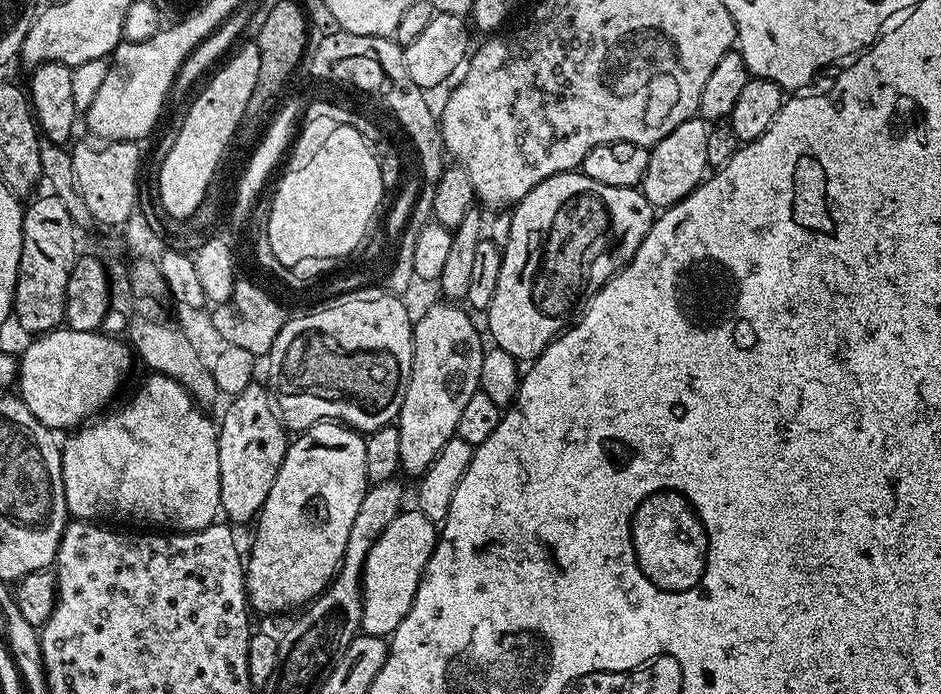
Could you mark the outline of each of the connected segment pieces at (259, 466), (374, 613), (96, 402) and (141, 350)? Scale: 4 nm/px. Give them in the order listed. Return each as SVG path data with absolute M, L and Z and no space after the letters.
M253 382L241 393L231 397L230 405L224 412L224 421L219 421L218 466L220 467L220 510L231 523L253 521L260 515L260 507L266 502L266 494L270 494L270 486L274 486L274 478L278 478L278 470L282 466L284 456L290 443L289 433L280 422L280 417L270 399L270 392L263 383Z
M401 510L382 530L364 563L364 613L360 627L365 636L391 637L414 602L422 574L434 554L438 525L419 510Z
M61 326L53 332L42 332L35 338L29 339L32 341L25 346L24 353L19 353L18 395L30 410L30 414L34 414L38 422L42 422L42 426L53 430L59 428L75 430L85 422L91 421L105 406L113 403L112 395L123 386L124 379L132 368L134 352L123 339L115 340L112 336L103 336L104 334L100 330L83 332Z
M144 318L140 320L141 324L130 325L128 336L126 335L127 343L131 345L139 359L141 356L152 367L149 369L153 373L174 378L174 382L181 384L201 408L211 409L211 404L218 398L212 369L202 366L201 360L179 326L172 322L167 324L164 320L152 319L156 318Z

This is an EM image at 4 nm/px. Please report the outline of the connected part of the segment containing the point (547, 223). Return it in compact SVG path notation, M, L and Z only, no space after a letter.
M577 170L554 174L550 178L546 178L546 182L538 182L538 186L534 186L534 190L530 190L530 194L526 194L526 198L522 198L519 204L511 209L511 214L510 240L502 249L500 269L498 270L498 286L494 289L494 298L486 310L488 332L492 335L491 343L495 347L506 350L506 354L513 356L517 362L531 362L542 355L548 349L548 345L577 319L581 309L587 305L594 294L598 294L598 290L602 290L602 286L606 286L608 279L615 276L625 264L629 264L634 258L638 246L642 246L646 234L652 229L654 209L650 202L646 202L639 187L602 186L602 182L594 182L594 178L585 176L583 171Z

